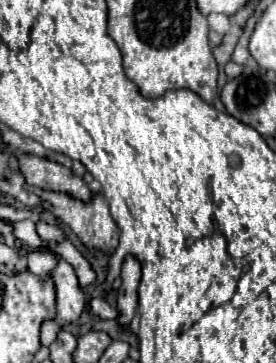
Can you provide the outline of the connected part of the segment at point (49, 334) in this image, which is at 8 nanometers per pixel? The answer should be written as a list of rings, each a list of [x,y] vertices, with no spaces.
[[[56,321],[44,323],[44,327],[42,327],[42,345],[46,345],[46,347],[52,345],[54,339],[56,339],[56,335],[58,335],[58,331],[60,331],[60,327],[58,327]]]

